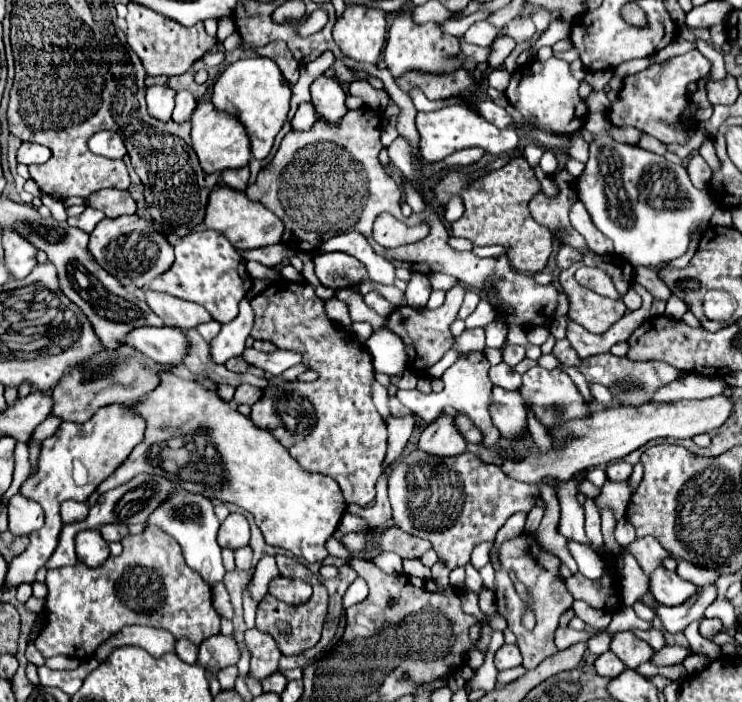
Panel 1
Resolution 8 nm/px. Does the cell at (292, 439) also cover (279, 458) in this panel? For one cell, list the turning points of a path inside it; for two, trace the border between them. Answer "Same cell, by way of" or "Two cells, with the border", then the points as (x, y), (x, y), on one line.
Two cells, with the border (255, 424), (260, 428), (270, 430), (276, 437), (276, 440), (284, 448), (288, 449), (295, 463), (298, 463), (304, 470), (317, 474)

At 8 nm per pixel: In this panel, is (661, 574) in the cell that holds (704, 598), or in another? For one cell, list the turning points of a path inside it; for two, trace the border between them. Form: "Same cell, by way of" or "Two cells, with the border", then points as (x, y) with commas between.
Two cells, with the border (650, 592), (657, 603), (672, 607), (682, 605), (684, 602), (689, 601), (690, 598), (695, 597), (699, 587)

